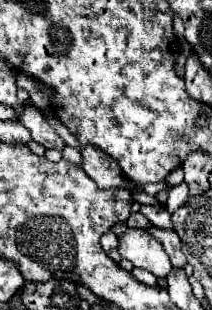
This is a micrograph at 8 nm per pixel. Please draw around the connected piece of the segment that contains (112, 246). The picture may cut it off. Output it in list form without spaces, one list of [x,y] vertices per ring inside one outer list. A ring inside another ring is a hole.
[[[112,231],[104,233],[102,239],[100,239],[100,245],[102,245],[102,251],[104,251],[110,259],[114,259],[114,261],[120,261],[120,259],[122,259],[122,257],[118,255],[118,235],[116,235],[116,233],[112,233]]]

